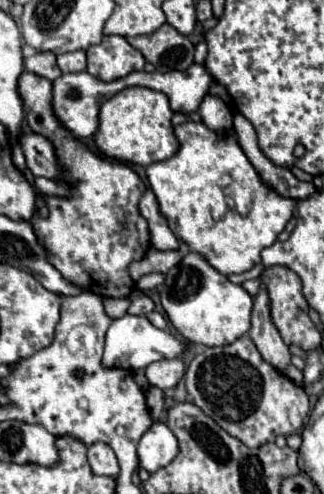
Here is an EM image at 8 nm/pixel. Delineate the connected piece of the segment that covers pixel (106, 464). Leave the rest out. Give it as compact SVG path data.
M96 442L96 444L92 444L88 448L88 464L90 464L92 472L98 474L98 476L118 478L118 474L120 474L120 466L116 462L116 454L104 442Z

